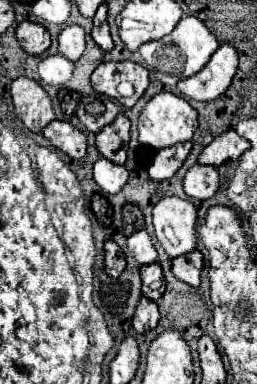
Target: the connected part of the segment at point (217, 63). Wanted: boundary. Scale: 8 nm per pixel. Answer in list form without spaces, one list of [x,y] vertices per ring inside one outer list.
[[[222,44],[208,60],[208,64],[202,68],[202,72],[196,72],[194,76],[180,80],[176,88],[188,98],[208,102],[226,92],[226,88],[232,82],[232,76],[236,74],[236,68],[238,52],[230,44]]]

